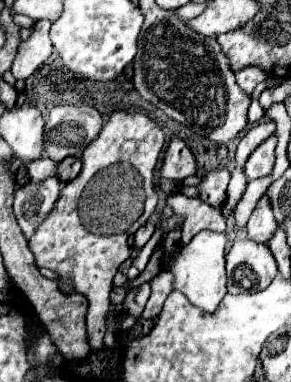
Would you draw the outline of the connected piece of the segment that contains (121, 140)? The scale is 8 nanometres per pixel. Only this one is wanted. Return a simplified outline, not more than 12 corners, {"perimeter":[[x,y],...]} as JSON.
{"perimeter":[[113,111],[29,239],[89,301],[101,351],[129,235],[157,205],[163,129]]}

